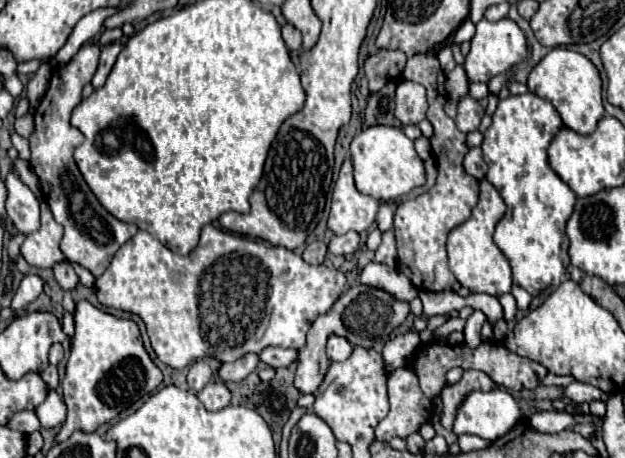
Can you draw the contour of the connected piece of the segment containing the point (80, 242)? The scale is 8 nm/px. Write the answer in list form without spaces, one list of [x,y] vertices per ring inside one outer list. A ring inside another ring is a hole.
[[[85,44],[67,64],[53,68],[47,92],[35,110],[35,132],[29,138],[31,166],[39,178],[43,198],[49,204],[55,220],[65,228],[61,252],[69,258],[69,262],[77,262],[79,266],[87,268],[95,278],[107,270],[113,254],[139,230],[135,224],[117,220],[99,204],[73,160],[73,150],[85,140],[85,136],[69,124],[69,116],[71,110],[81,102],[81,90],[87,82],[91,82],[97,62],[99,46]]]

